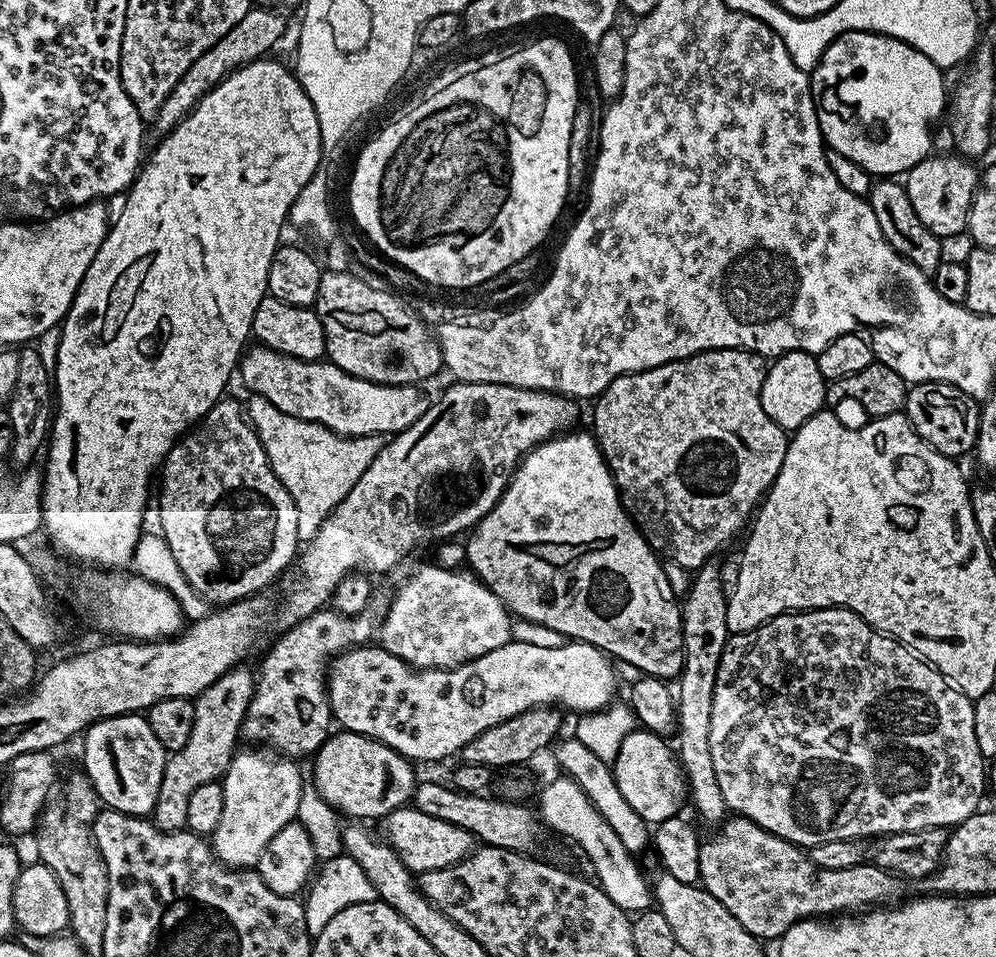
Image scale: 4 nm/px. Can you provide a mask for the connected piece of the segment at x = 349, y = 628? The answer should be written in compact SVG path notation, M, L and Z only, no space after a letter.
M376 594L361 612L353 616L321 610L284 630L280 641L264 656L256 692L246 710L243 739L253 740L256 746L267 746L285 758L315 757L334 728L326 687L329 661L353 646L367 645L371 641L368 639L377 635L385 611L385 597Z

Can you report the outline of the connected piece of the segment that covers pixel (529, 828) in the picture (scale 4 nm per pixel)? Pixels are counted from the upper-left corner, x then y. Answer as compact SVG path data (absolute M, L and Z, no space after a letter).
M421 779L412 792L411 803L418 810L422 810L422 814L430 814L430 818L442 818L442 822L462 826L462 830L469 832L481 845L525 854L537 851L535 848L540 844L542 824L537 813L533 809L531 812L528 804L497 800L492 794L475 796L445 784L435 784L432 780Z

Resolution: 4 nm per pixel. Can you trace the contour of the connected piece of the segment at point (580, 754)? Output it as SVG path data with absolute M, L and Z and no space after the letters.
M575 738L563 740L561 739L555 745L555 748L557 747L556 760L560 763L559 771L563 775L569 776L574 782L578 782L578 786L582 786L586 798L590 798L590 802L596 807L598 814L602 814L602 818L606 818L606 823L614 829L614 834L618 834L618 839L622 841L622 846L626 846L628 852L641 854L640 852L646 851L647 848L649 851L650 825L623 798L622 791L618 788L618 782L615 781L613 765L607 760L598 758L598 754L591 752L587 746L582 746L580 740Z

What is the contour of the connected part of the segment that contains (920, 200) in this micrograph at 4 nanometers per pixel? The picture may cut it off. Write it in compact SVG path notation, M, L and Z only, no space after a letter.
M959 154L952 156L928 155L925 160L918 162L906 173L903 181L906 194L910 194L910 202L921 220L922 226L935 236L947 238L963 233L968 227L968 215L976 186L980 182L980 172L975 168L971 159Z

